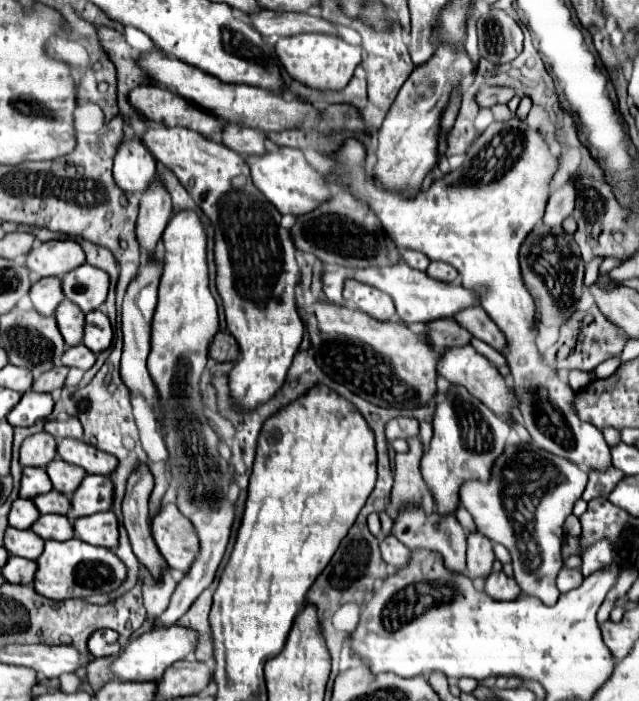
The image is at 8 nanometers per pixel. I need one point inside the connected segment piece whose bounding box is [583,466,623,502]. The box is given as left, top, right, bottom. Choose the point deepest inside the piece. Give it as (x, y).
(600, 483)

